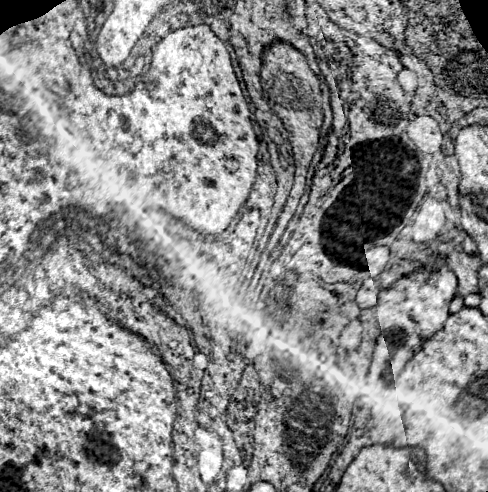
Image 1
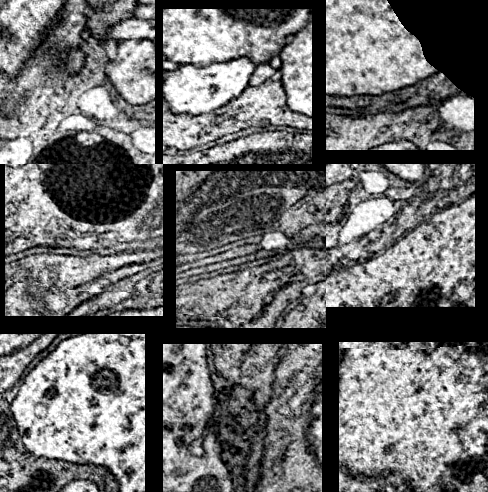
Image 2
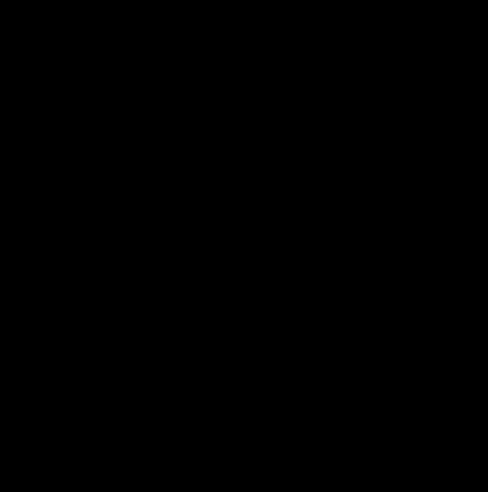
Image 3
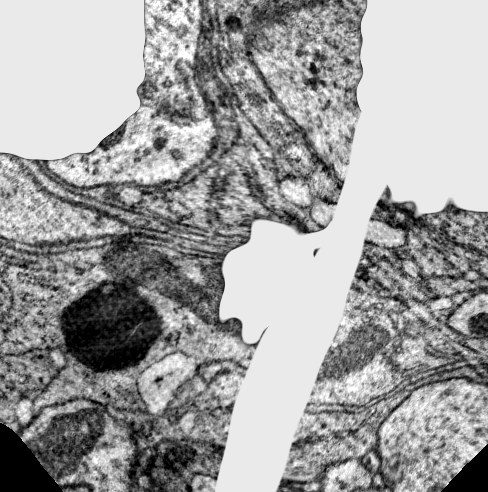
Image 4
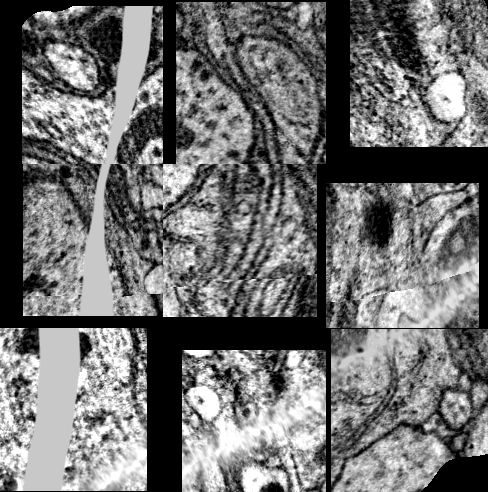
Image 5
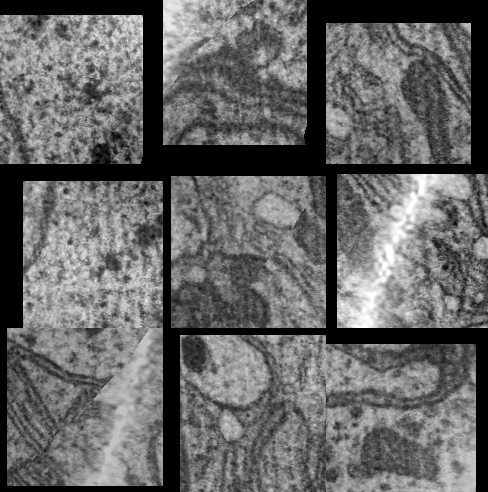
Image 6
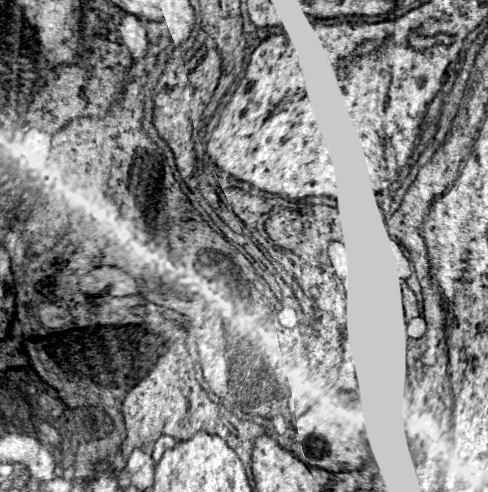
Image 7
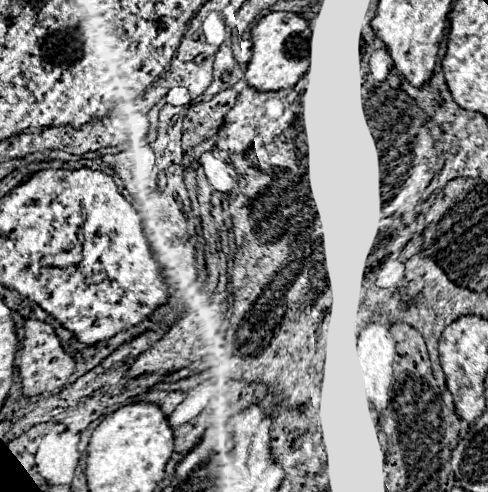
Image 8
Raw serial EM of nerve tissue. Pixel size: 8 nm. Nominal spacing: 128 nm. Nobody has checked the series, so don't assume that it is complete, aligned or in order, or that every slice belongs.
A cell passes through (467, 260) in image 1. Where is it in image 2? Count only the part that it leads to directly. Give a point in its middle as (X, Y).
(138, 70)

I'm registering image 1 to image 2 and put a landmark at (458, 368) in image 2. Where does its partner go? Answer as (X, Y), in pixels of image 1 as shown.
(81, 419)

